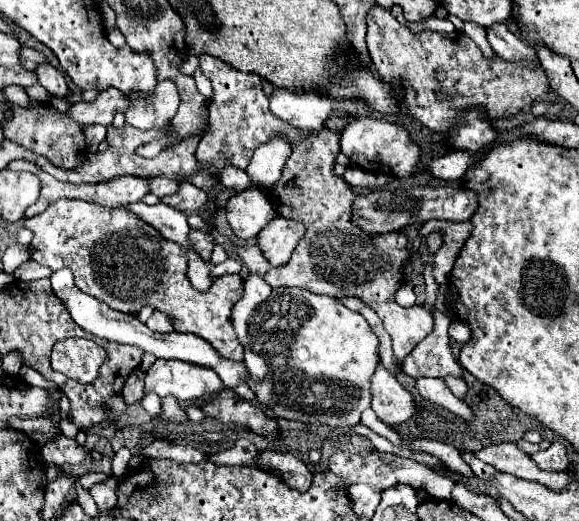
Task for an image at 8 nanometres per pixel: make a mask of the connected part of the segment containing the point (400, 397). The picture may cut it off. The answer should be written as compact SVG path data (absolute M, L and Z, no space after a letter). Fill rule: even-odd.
M383 365L377 367L371 379L371 387L373 387L371 409L385 425L389 427L401 425L415 415L417 405L413 395Z

